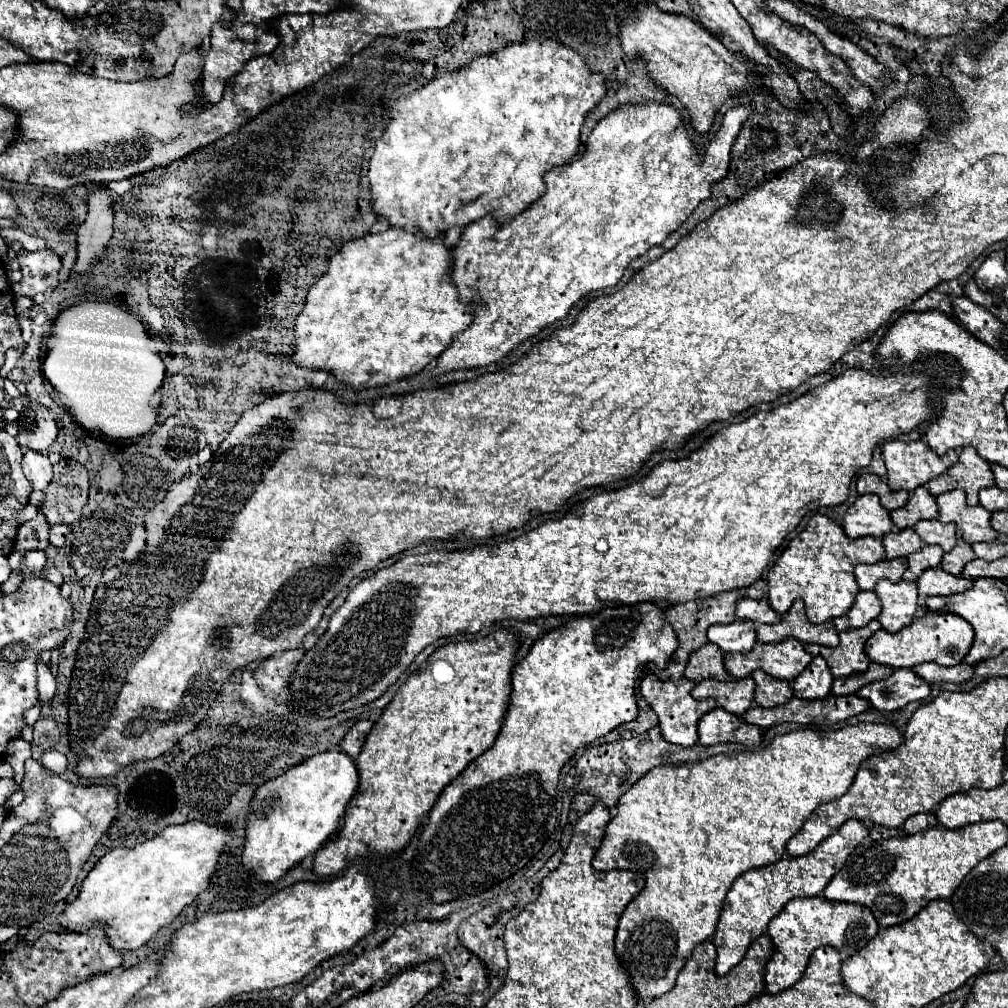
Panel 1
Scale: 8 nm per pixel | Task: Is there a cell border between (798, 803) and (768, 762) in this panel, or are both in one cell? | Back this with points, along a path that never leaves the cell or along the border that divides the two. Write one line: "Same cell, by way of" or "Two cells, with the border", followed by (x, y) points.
Same cell, by way of (795, 803)

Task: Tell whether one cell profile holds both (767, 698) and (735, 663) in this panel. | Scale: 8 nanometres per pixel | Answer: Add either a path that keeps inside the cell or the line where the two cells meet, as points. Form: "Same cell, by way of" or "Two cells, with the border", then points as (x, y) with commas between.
Two cells, with the border (751, 675), (756, 670), (763, 670), (766, 674), (778, 680), (786, 680), (786, 682), (791, 683)

